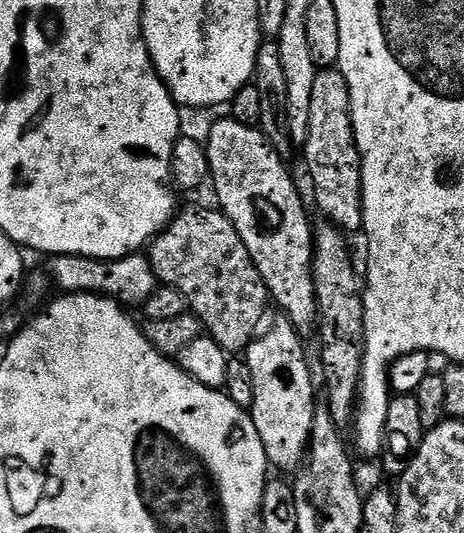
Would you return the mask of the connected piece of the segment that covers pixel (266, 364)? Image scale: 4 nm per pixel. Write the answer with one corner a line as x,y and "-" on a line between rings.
288,318
271,324
247,349
249,376
253,379
251,415
255,430
259,430
259,438
269,455
270,465
274,469
300,469
301,459
304,461
310,451
312,426
319,407
317,388
313,385
313,372
309,369
308,358
305,357
306,341
302,334

